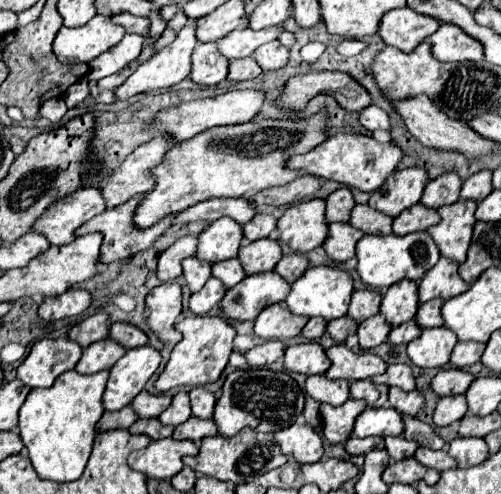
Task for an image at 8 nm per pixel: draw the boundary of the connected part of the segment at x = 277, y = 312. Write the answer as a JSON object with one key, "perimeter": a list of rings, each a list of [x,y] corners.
{"perimeter":[[[278,302],[266,306],[258,314],[254,320],[254,334],[262,336],[262,340],[286,340],[298,336],[306,322],[306,316],[296,316],[288,310],[286,302]]]}

